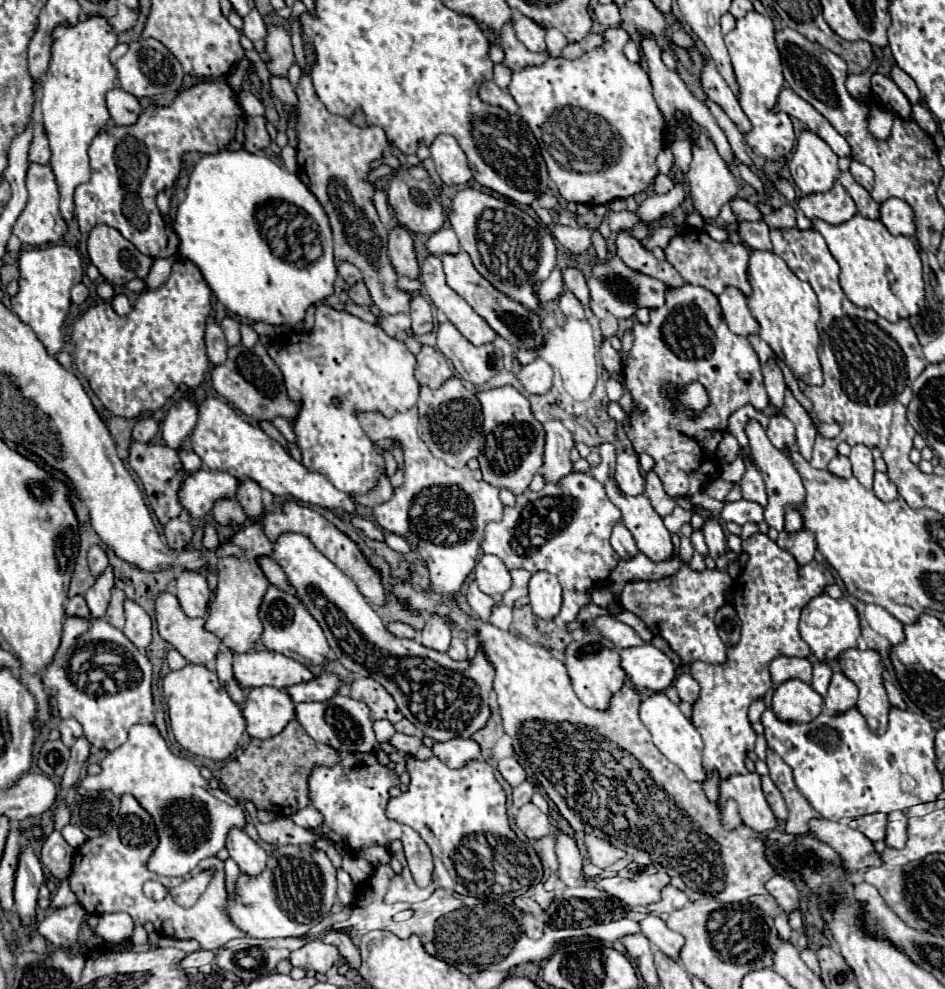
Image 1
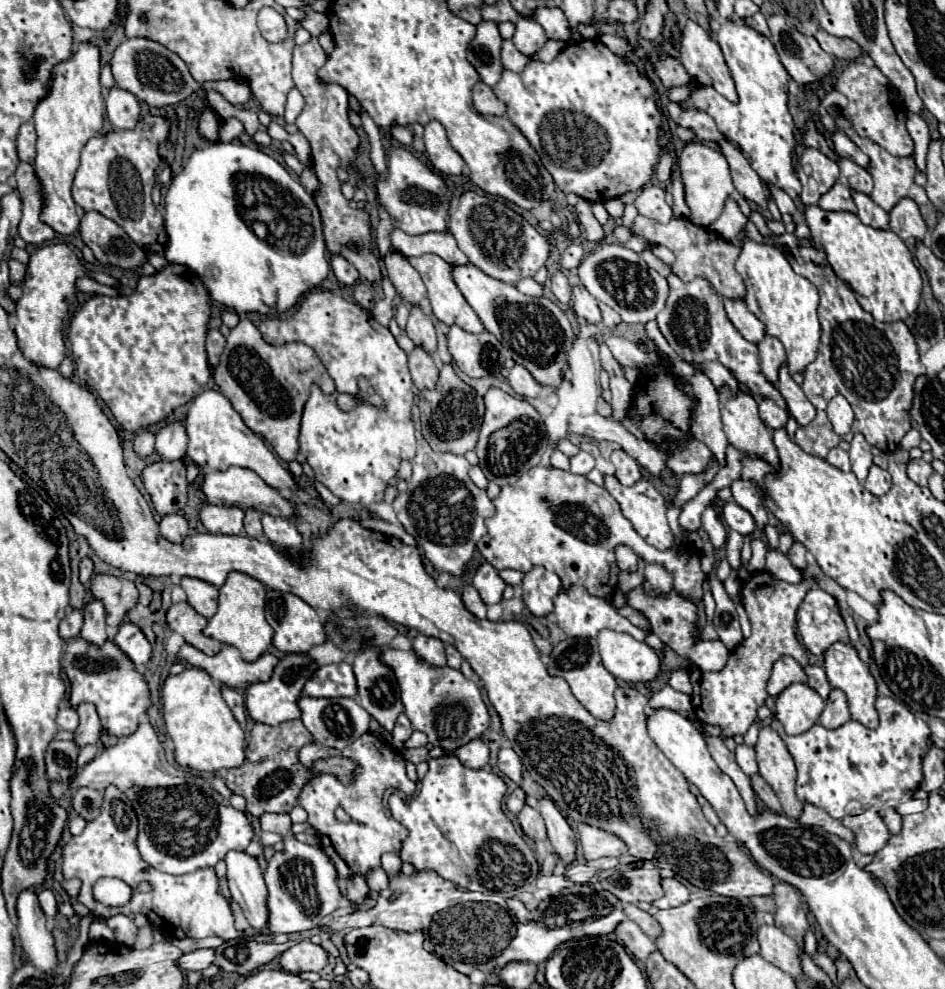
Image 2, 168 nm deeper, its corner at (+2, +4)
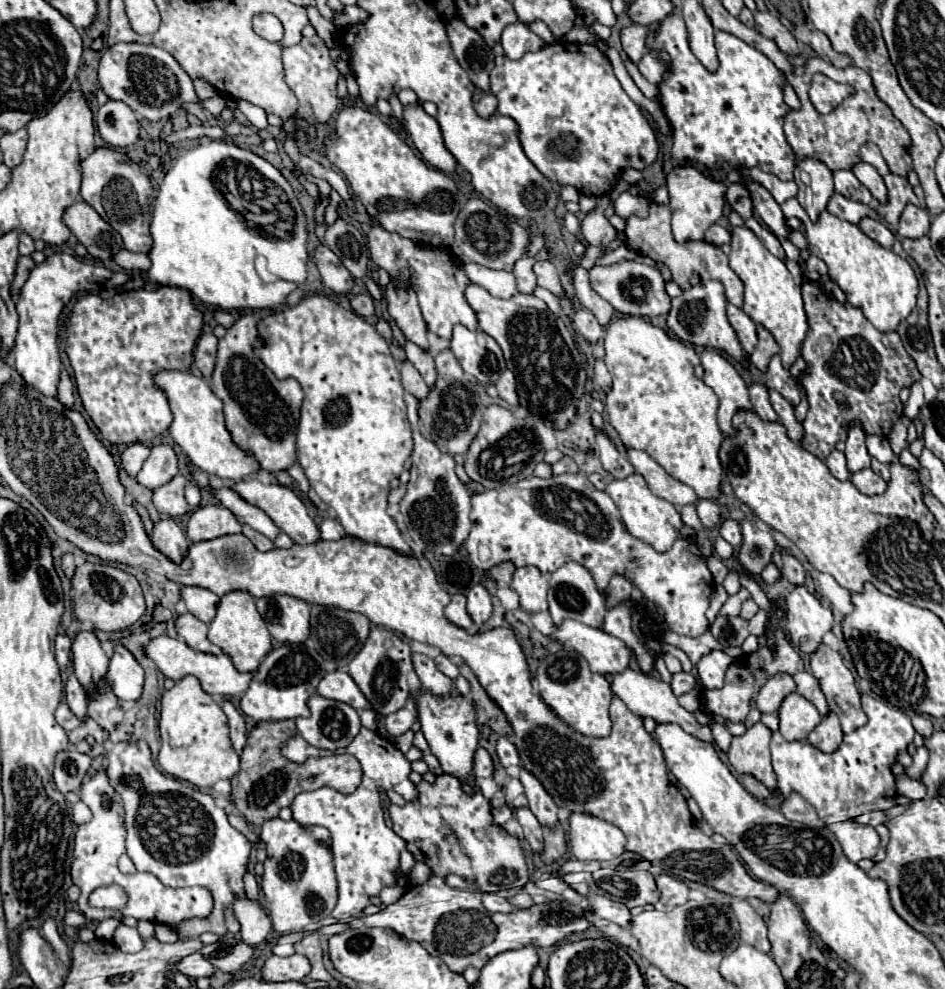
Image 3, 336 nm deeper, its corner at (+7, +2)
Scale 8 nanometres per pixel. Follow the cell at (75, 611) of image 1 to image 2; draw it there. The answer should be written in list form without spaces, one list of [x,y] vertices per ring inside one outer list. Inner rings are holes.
[[[70,609],[68,615],[66,615],[66,617],[62,619],[62,623],[60,623],[60,637],[62,637],[62,639],[70,639],[70,637],[80,635],[82,623],[84,623],[82,611],[80,611],[80,609]]]

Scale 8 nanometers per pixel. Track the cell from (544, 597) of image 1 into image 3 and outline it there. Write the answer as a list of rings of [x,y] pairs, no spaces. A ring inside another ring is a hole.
[[[519,567],[513,575],[511,589],[517,591],[519,603],[525,611],[547,611],[547,589],[549,583],[537,567]]]

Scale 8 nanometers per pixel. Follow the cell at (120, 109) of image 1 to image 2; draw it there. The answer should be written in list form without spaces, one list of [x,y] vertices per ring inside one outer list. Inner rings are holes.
[[[112,87],[106,97],[106,115],[116,129],[132,129],[140,119],[140,103],[132,93]]]

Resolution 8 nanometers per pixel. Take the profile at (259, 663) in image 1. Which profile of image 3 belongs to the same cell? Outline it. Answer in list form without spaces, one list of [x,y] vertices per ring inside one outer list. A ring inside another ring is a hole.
[[[161,635],[161,637],[155,637],[151,639],[149,643],[143,645],[143,651],[145,655],[157,665],[157,669],[173,679],[173,681],[179,681],[183,679],[185,675],[193,675],[199,679],[201,683],[201,689],[209,695],[241,695],[247,687],[249,687],[249,681],[251,681],[251,673],[241,673],[233,667],[231,663],[231,657],[221,653],[221,655],[207,655],[207,653],[201,653],[201,651],[195,651],[191,649],[183,639],[173,639],[173,637],[167,637],[167,635]]]

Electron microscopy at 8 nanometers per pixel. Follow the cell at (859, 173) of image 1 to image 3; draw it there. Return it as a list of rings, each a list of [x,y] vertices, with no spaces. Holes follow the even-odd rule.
[[[835,171],[833,173],[833,179],[835,179],[835,191],[841,193],[843,197],[847,199],[853,199],[853,201],[859,201],[859,203],[871,203],[871,193],[865,185],[859,183],[859,179],[853,175],[853,171]]]

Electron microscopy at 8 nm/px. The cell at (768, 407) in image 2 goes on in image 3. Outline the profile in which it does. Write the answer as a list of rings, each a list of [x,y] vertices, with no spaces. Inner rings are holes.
[[[751,383],[751,385],[749,385],[749,393],[751,393],[753,411],[755,411],[763,421],[775,421],[777,415],[775,415],[773,407],[771,407],[767,387],[761,385],[761,383]]]

